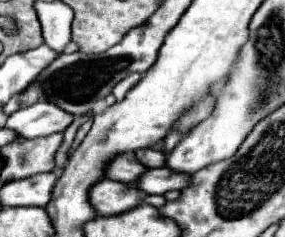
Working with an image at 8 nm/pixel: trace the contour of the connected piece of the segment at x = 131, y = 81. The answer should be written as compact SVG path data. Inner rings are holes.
M134 72L134 74L126 76L122 82L118 82L118 84L114 86L114 90L112 90L112 94L116 96L116 100L120 102L120 100L126 96L126 92L128 92L128 90L138 82L138 80L140 80L140 74L136 74L136 72Z

